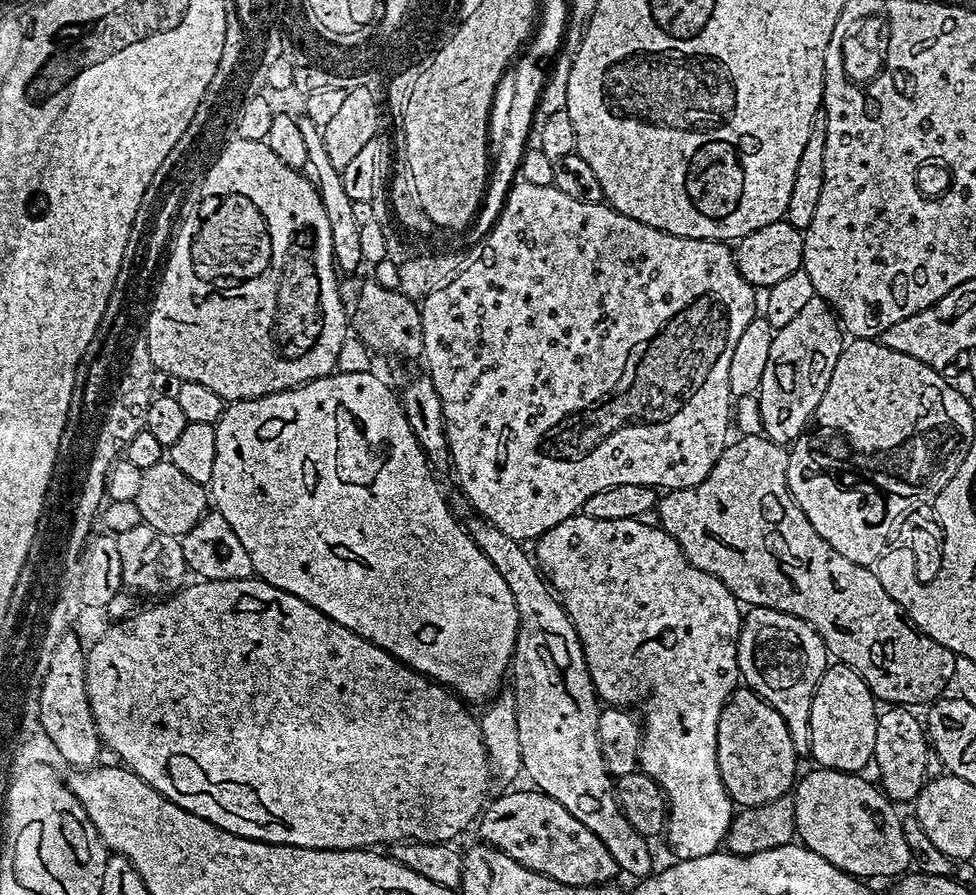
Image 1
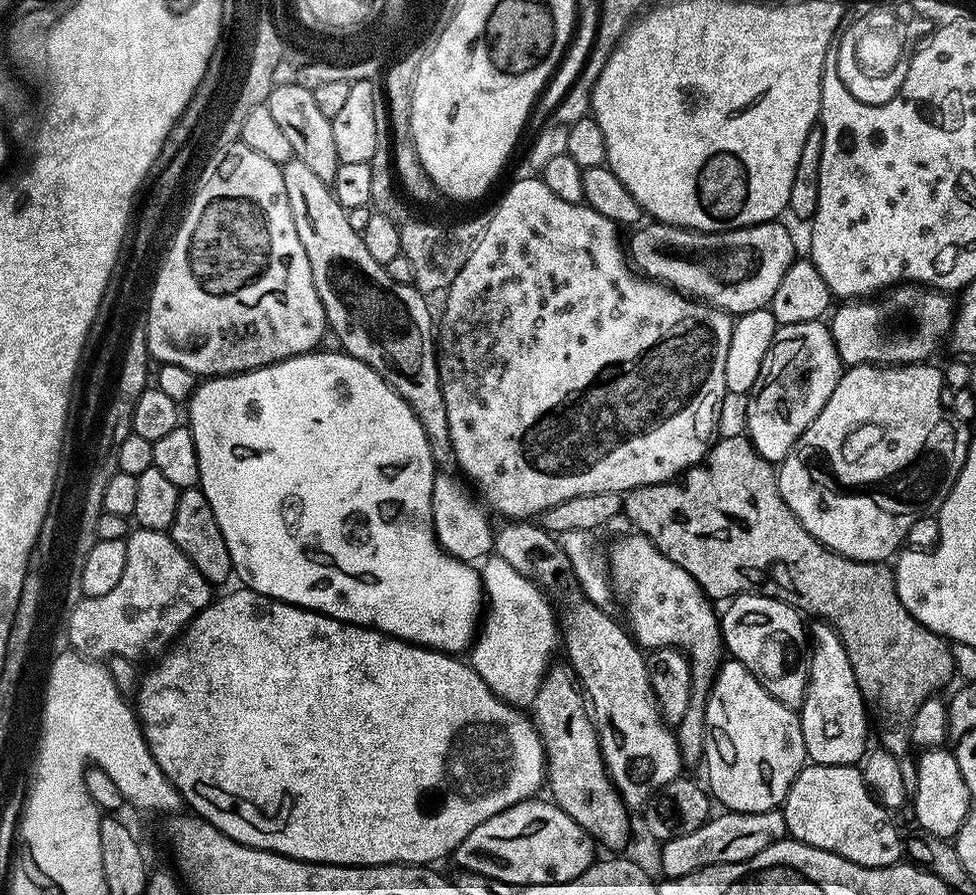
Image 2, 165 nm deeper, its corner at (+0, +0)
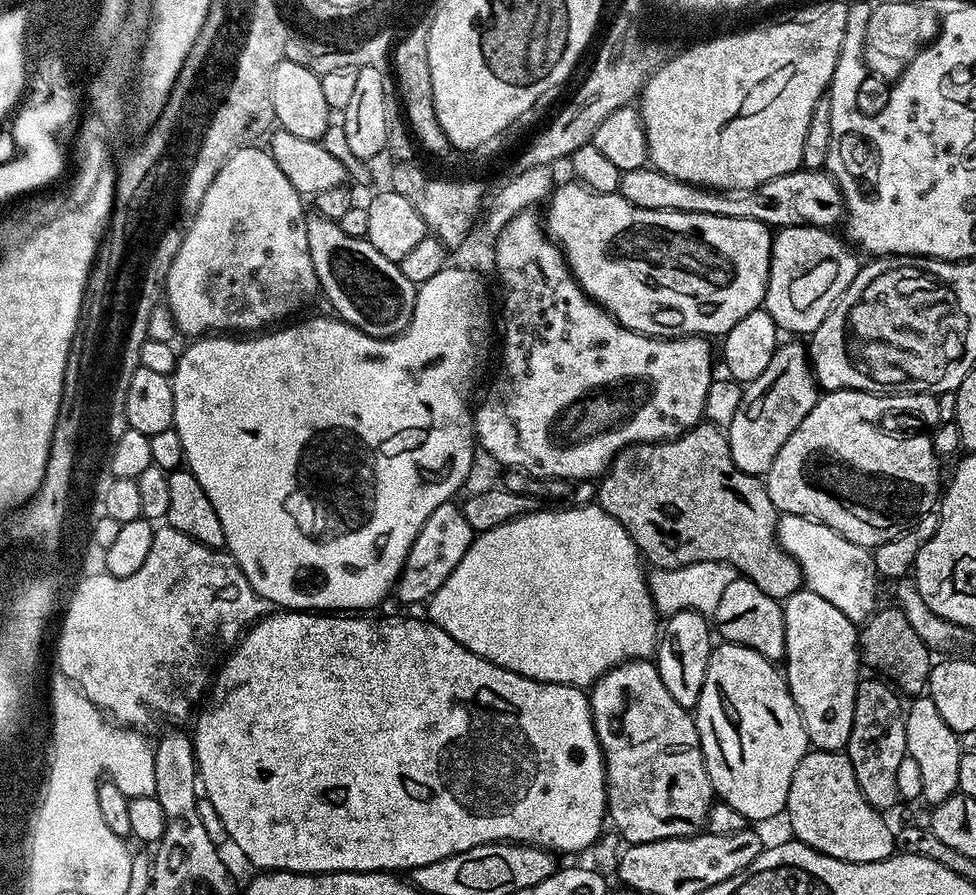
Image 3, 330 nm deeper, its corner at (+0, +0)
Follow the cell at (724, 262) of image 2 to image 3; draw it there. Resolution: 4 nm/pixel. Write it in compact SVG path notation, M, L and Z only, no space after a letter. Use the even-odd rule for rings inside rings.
M583 182L574 184L562 183L552 192L547 201L548 220L546 216L546 231L564 251L568 260L568 266L572 275L580 284L580 289L590 299L596 301L600 307L605 308L613 318L622 326L630 330L640 332L644 336L658 336L671 338L674 336L702 336L705 338L723 337L725 333L734 327L742 318L746 318L752 311L759 309L764 303L764 295L768 289L768 275L770 274L770 262L772 261L773 229L767 224L751 220L750 218L726 218L718 214L676 212L666 209L642 209L630 201L627 201L619 191L614 193L598 193L590 189Z

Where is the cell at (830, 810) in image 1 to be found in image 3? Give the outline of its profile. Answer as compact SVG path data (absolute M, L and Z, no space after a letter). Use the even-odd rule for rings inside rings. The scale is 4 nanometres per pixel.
M805 751L802 762L796 764L794 778L788 787L787 811L791 835L830 858L865 864L893 855L893 829L888 829L887 822L880 817L883 816L881 809L871 805L863 796L854 766L843 751Z

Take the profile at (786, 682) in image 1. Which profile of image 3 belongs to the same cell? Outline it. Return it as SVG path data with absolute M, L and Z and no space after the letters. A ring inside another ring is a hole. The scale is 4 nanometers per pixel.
M738 578L730 582L730 586L726 586L722 599L718 601L718 610L714 614L714 632L721 641L746 646L762 654L766 660L780 662L784 659L786 626L781 601L770 598L770 594L762 594L762 590L758 590L758 586L754 586L754 582L750 582L747 578Z

